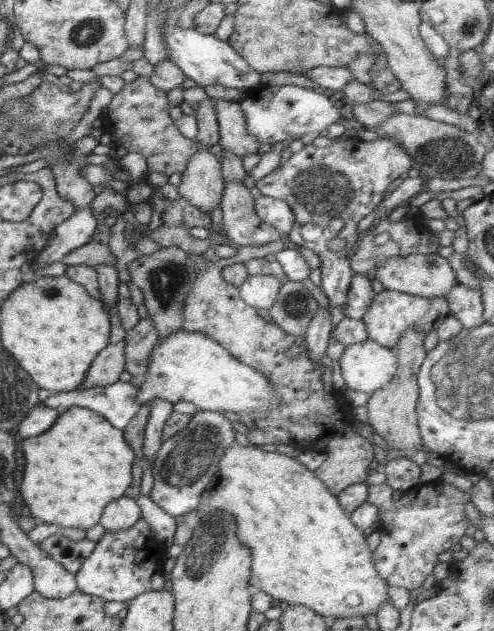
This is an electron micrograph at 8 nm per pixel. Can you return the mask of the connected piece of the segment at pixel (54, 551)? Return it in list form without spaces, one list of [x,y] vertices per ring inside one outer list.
[[[57,532],[37,544],[56,562],[62,563],[65,569],[72,574],[78,572],[83,560],[94,550],[95,542],[86,537],[74,541]]]

